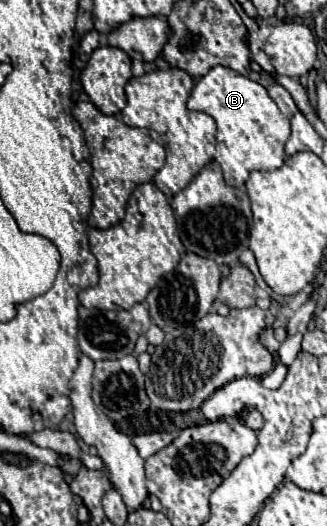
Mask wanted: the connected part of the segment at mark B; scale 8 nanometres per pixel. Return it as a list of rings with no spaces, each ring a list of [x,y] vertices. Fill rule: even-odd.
[[[213,67],[201,77],[187,101],[193,111],[211,115],[217,123],[217,155],[215,161],[221,165],[225,183],[231,187],[243,187],[251,171],[273,171],[285,161],[285,141],[289,139],[289,119],[281,115],[267,89],[249,77],[229,69]]]

